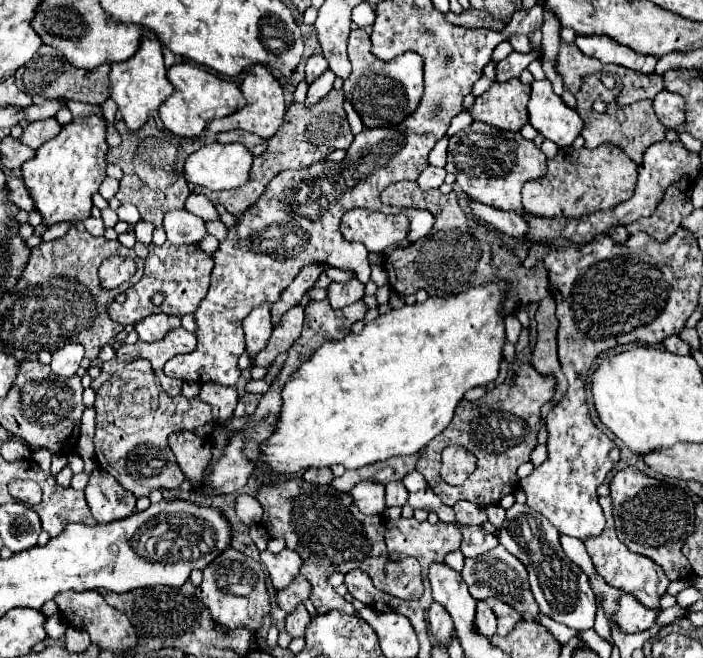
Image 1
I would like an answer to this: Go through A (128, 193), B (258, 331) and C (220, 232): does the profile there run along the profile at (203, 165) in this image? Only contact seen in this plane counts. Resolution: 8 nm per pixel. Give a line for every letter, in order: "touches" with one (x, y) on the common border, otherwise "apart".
A: touches (185, 160)
B: apart
C: apart

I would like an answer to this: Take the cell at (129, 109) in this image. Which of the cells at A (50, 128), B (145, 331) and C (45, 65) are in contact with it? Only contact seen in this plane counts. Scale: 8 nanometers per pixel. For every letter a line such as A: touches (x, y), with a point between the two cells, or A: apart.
A: apart
B: apart
C: touches (109, 80)

